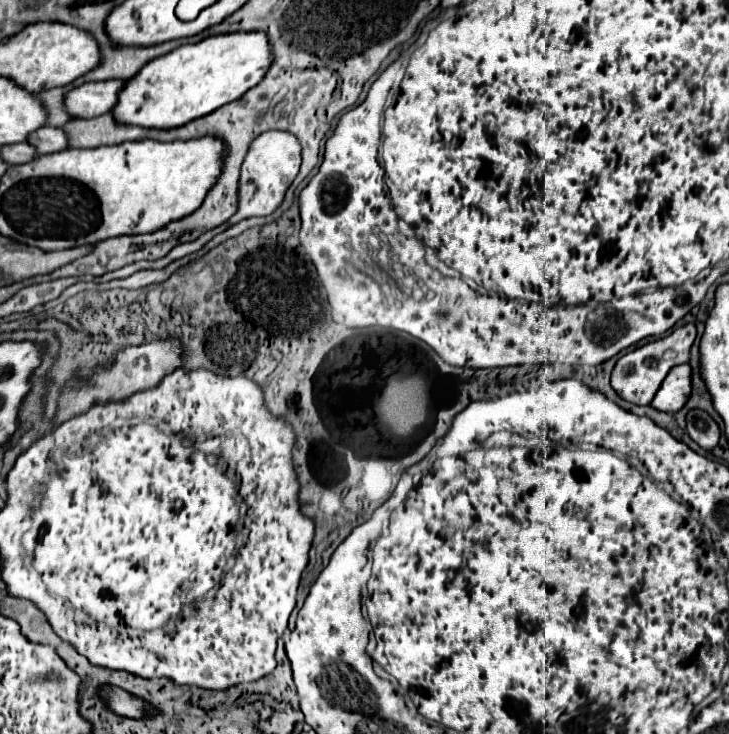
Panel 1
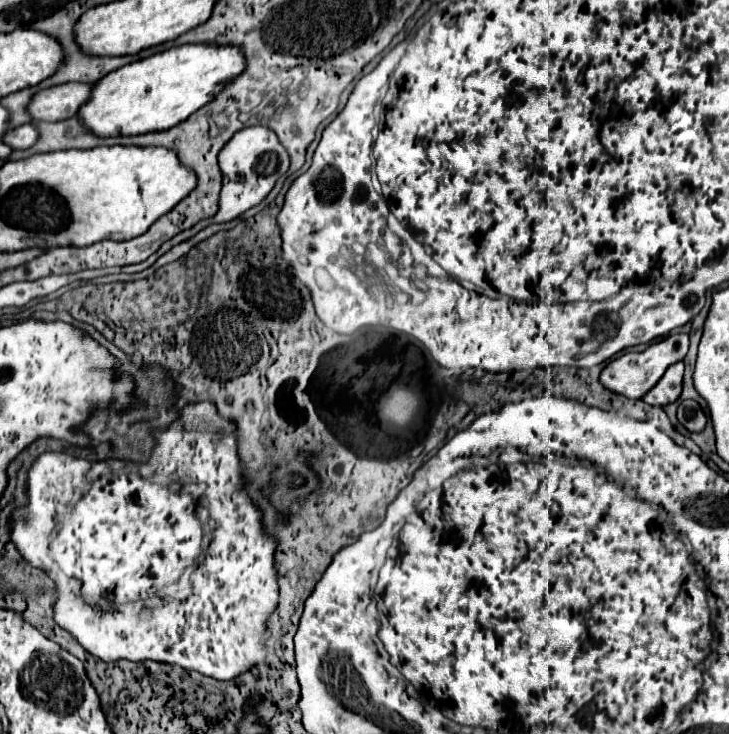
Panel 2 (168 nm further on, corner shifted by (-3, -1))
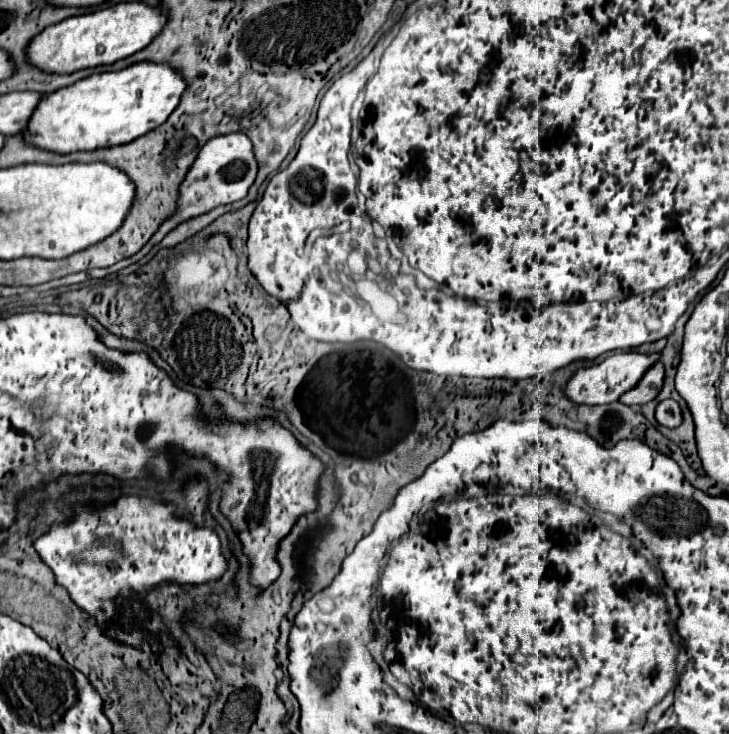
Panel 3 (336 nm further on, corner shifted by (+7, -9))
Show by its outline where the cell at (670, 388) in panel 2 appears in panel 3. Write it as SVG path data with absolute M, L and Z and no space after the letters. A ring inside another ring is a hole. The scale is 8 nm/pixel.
M654 363L638 381L636 387L632 387L630 391L626 391L624 395L620 395L620 401L624 405L642 405L652 401L658 391L662 389L662 381L664 381L664 367L662 363Z

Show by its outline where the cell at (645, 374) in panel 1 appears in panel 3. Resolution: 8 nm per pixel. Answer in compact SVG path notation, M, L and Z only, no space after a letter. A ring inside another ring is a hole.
M614 353L610 357L606 357L602 363L590 365L590 367L580 367L564 385L564 395L578 403L578 405L604 405L604 403L612 403L618 401L618 397L632 389L644 375L644 371L648 371L648 367L652 367L654 361L658 361L660 355L642 355L642 353Z

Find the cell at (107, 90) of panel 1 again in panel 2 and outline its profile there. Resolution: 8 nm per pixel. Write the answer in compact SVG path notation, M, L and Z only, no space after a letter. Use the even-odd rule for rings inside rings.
M64 83L58 87L50 87L46 91L40 91L32 101L30 101L30 115L38 121L64 121L70 117L76 117L80 107L90 101L92 97L92 83Z

